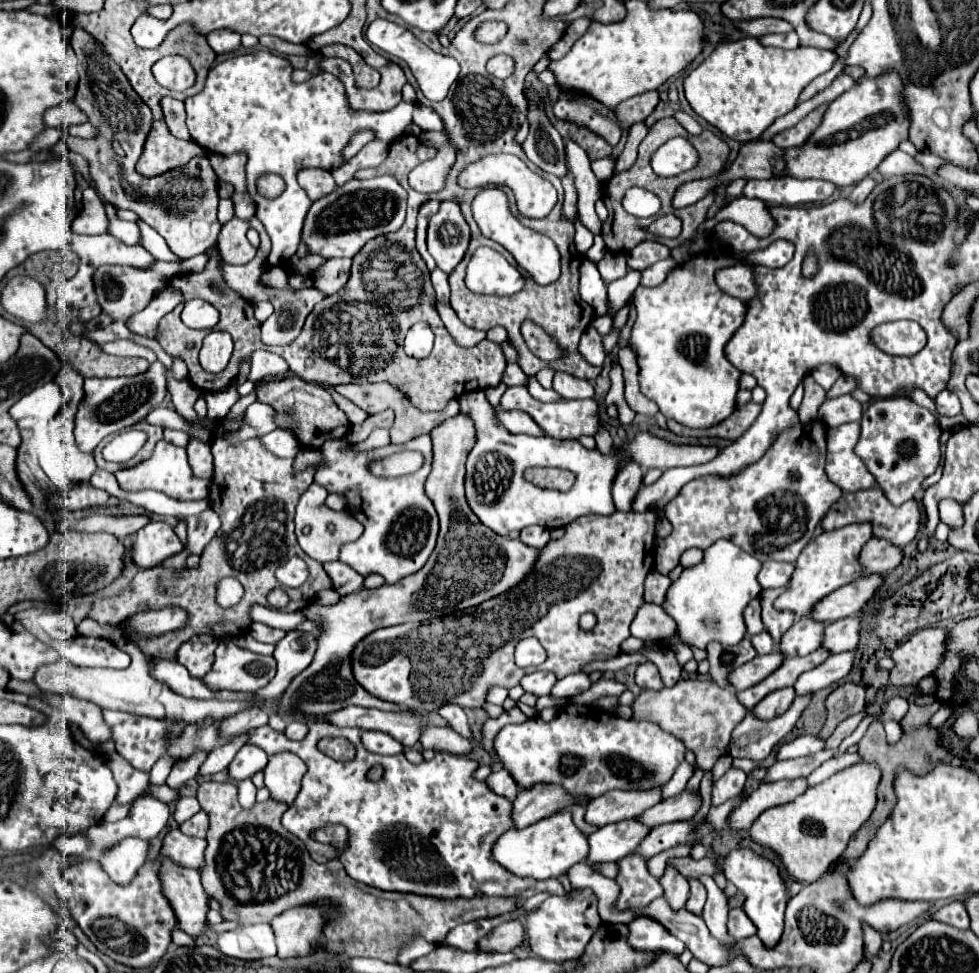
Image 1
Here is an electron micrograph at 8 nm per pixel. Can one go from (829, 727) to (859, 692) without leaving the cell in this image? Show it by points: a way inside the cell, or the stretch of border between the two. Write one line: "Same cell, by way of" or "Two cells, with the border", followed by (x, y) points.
Same cell, by way of (830, 725), (856, 706)

